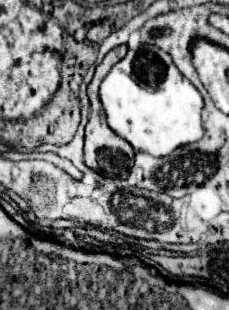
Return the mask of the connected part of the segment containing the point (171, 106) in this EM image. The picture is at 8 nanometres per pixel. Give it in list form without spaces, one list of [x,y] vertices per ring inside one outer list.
[[[141,45],[113,65],[99,87],[99,95],[109,127],[129,141],[135,151],[163,157],[177,147],[195,143],[203,137],[201,93],[187,77],[183,77],[183,73],[179,73],[171,55],[155,45]]]

